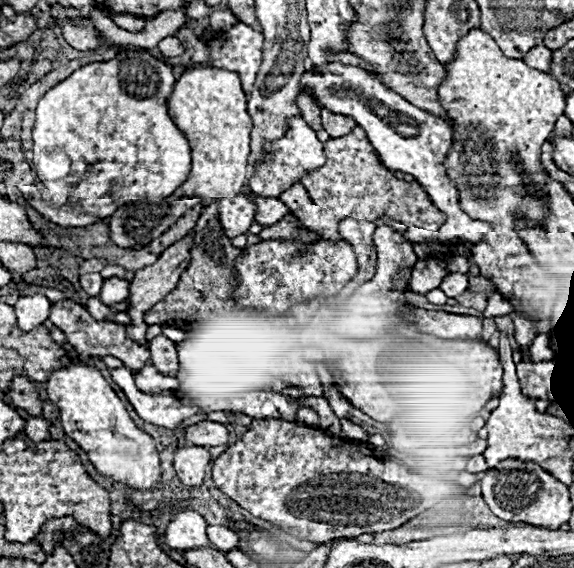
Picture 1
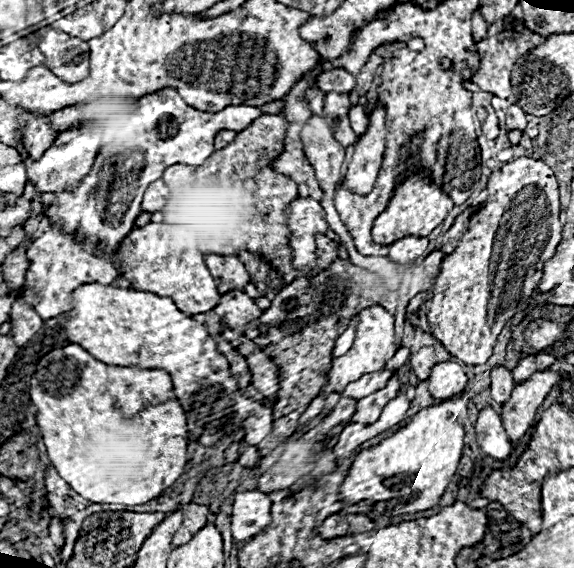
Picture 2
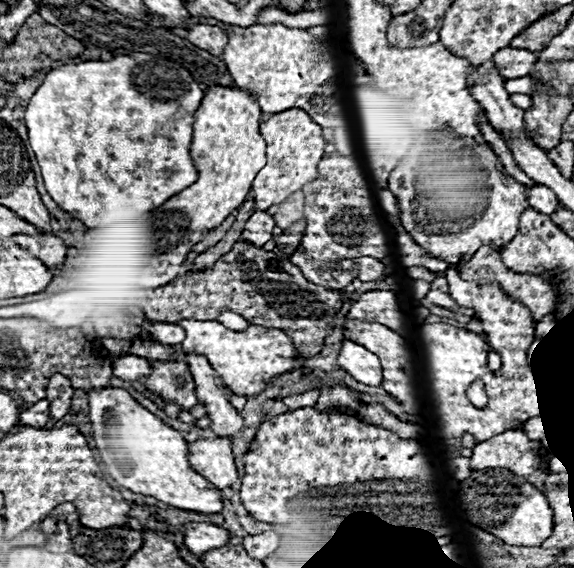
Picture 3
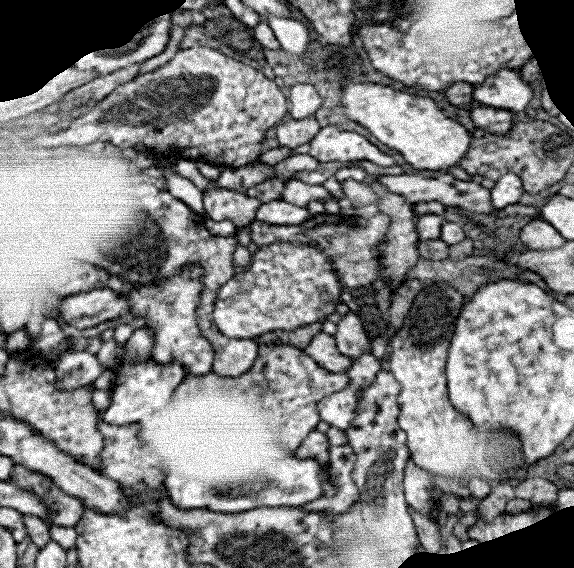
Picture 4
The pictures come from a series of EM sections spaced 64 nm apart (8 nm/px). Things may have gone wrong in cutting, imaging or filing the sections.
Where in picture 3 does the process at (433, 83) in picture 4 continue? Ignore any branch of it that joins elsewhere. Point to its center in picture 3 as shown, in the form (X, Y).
(39, 469)

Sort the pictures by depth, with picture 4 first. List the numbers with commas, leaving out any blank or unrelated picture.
4, 1, 2, 3

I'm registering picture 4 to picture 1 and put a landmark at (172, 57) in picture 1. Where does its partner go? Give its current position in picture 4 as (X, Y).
(475, 476)

